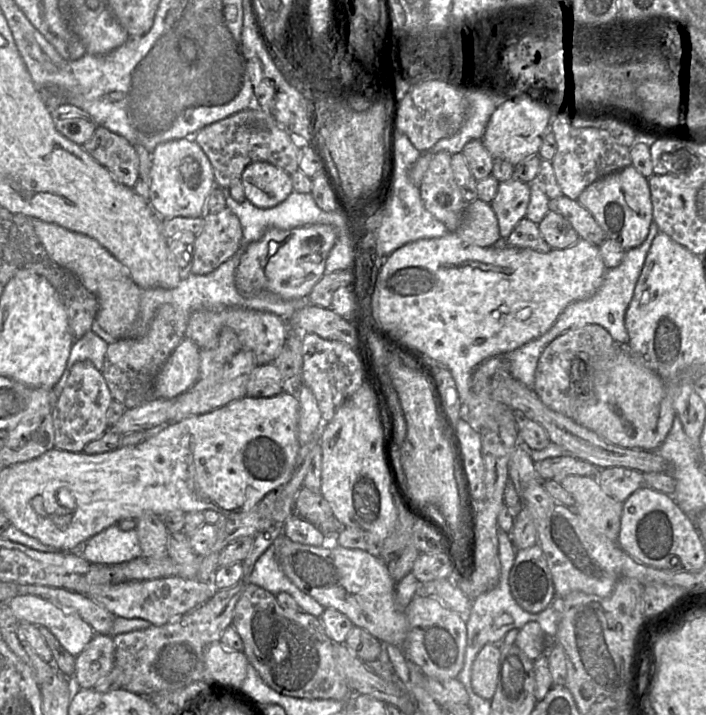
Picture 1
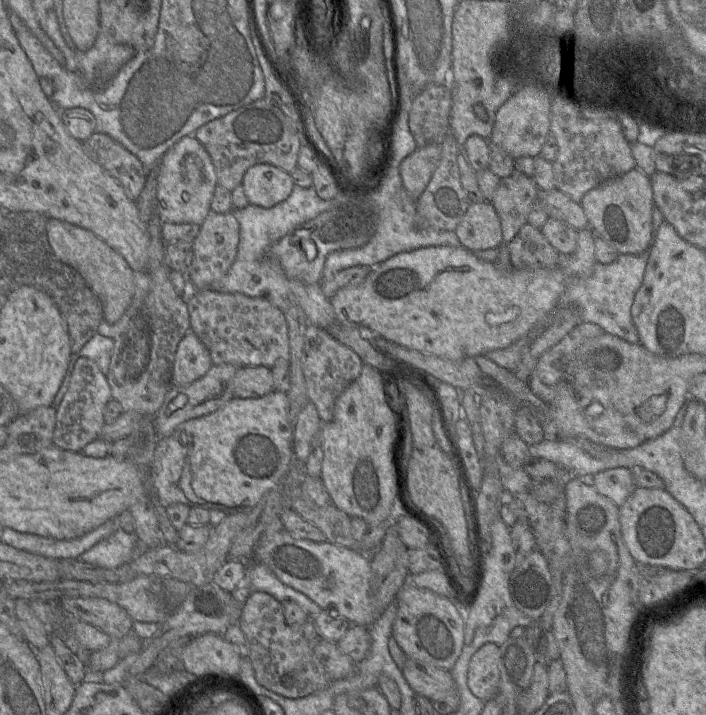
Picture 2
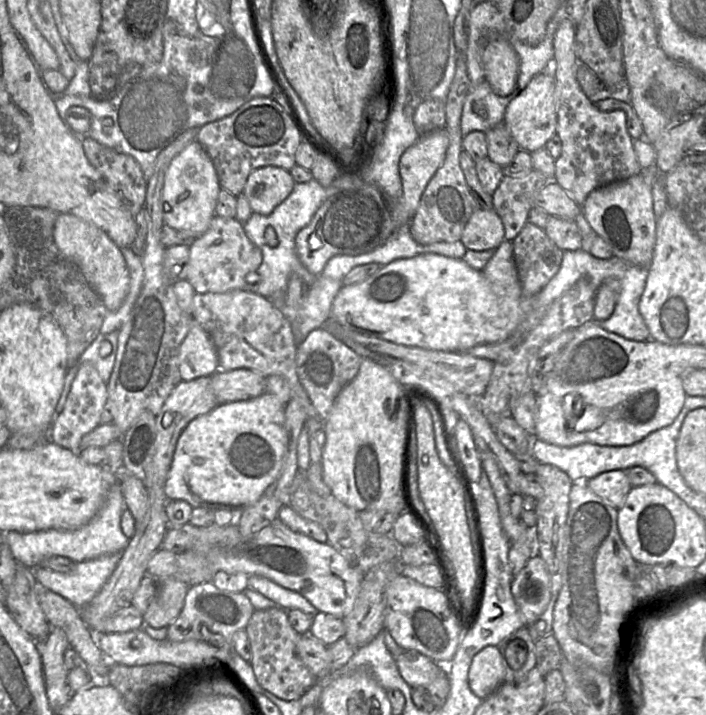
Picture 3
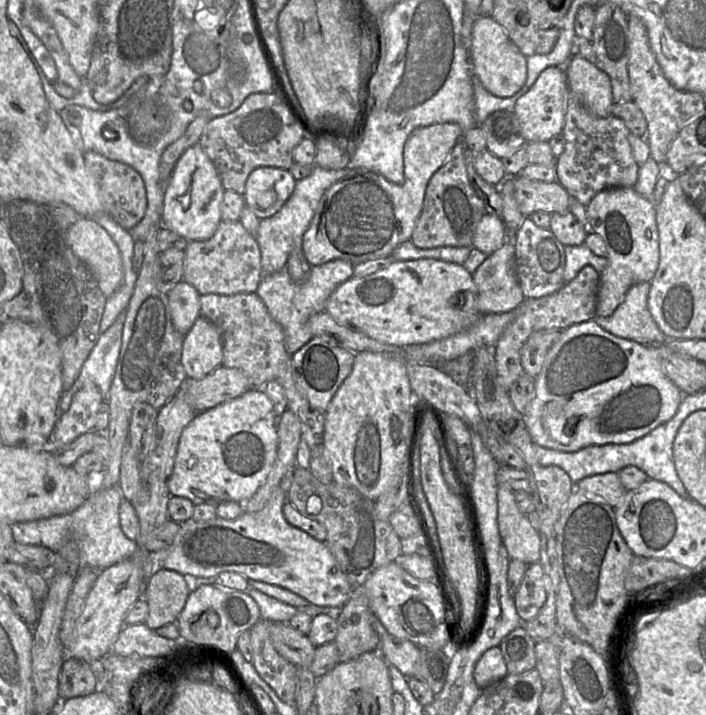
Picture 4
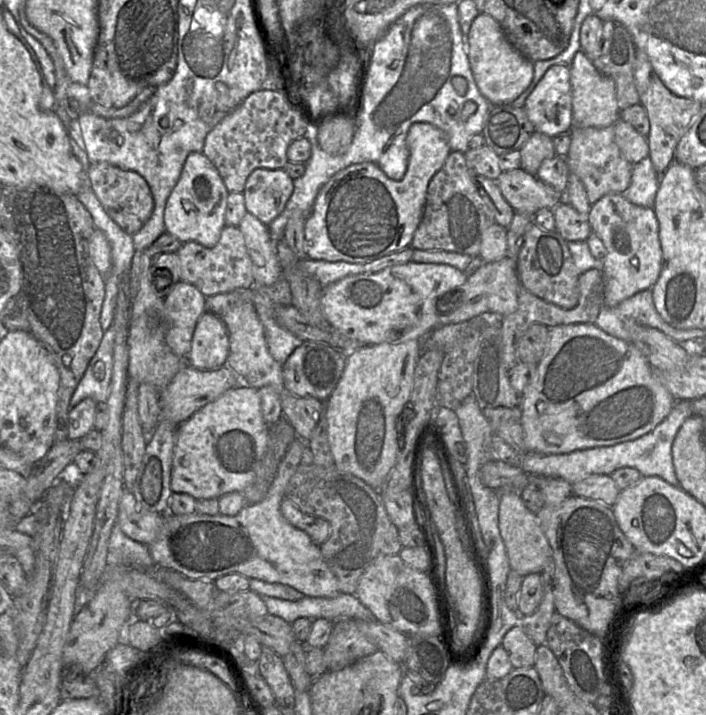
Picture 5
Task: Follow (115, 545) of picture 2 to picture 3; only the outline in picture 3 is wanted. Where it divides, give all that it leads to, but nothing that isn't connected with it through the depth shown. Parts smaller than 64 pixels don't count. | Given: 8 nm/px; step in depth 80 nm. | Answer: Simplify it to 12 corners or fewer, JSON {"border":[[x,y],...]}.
{"border":[[122,553],[76,563],[42,567],[35,581],[83,608],[110,578]]}

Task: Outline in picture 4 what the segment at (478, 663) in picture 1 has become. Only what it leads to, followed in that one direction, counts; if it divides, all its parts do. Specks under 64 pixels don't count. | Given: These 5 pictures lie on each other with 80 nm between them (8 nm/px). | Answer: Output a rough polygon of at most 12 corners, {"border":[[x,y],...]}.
{"border":[[499,646],[477,661],[473,678],[482,690],[508,674]]}

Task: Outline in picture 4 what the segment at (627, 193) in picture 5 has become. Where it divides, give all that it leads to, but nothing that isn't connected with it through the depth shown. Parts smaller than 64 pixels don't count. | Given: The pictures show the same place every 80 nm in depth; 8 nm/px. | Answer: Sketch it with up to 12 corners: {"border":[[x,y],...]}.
{"border":[[650,157],[633,187],[656,210],[677,176]]}

